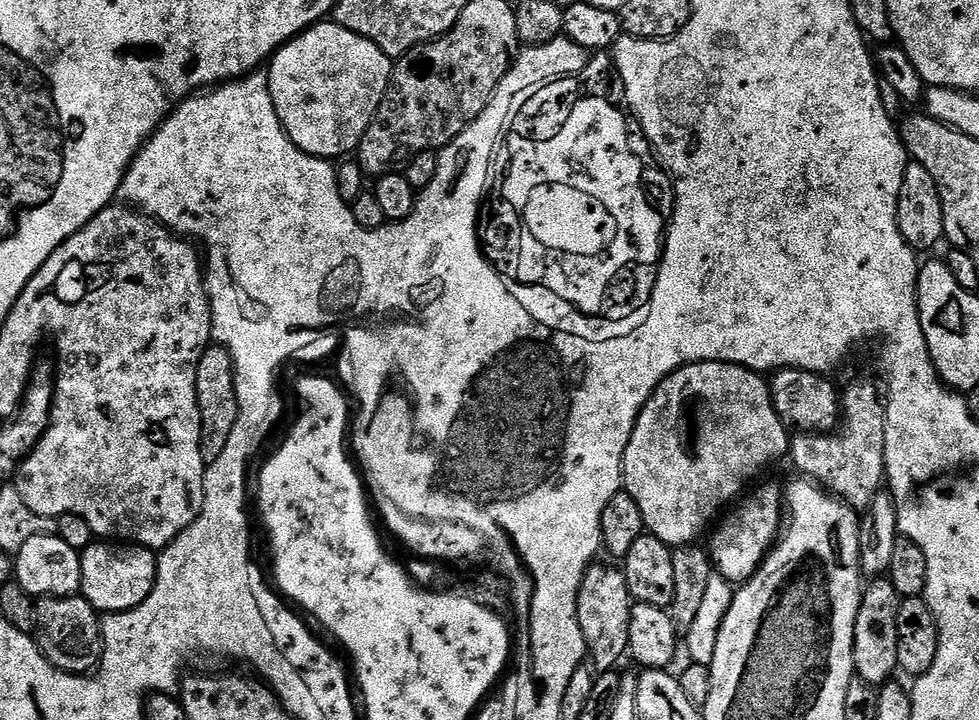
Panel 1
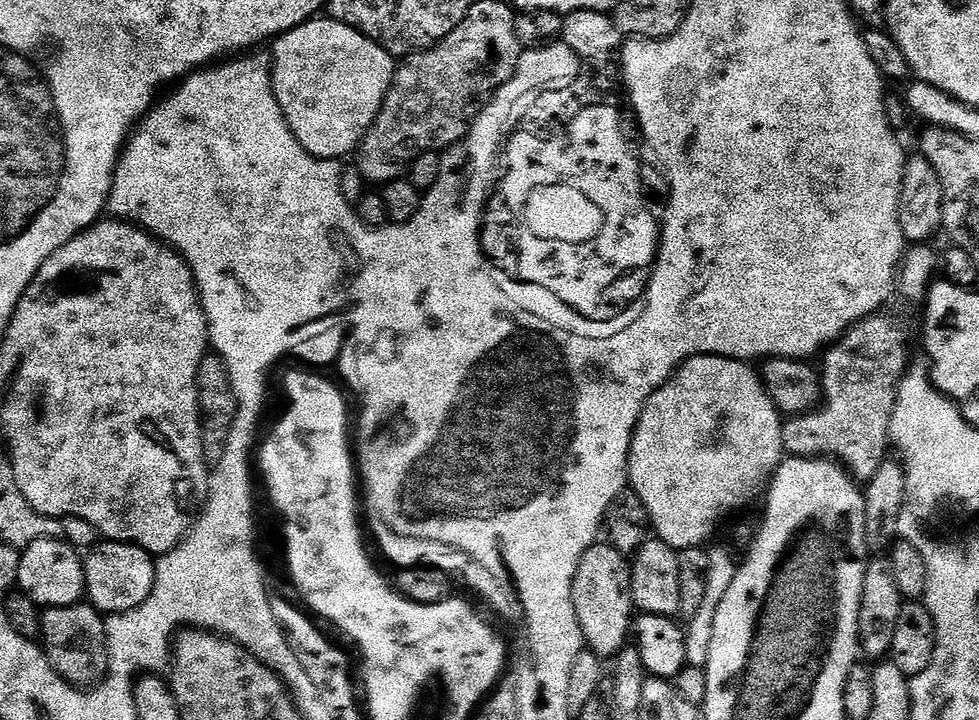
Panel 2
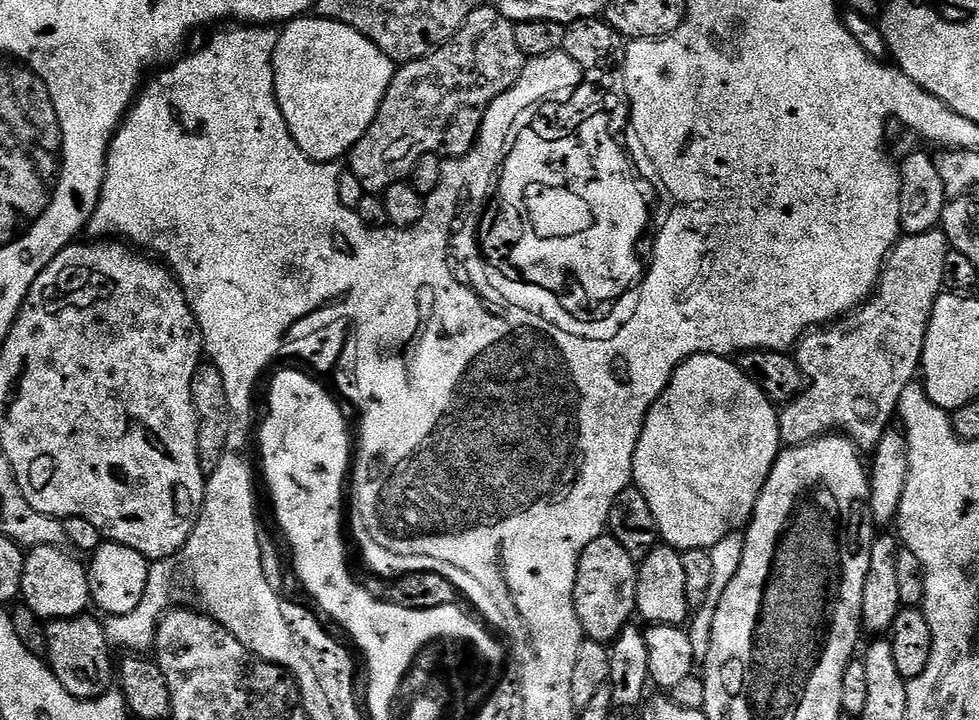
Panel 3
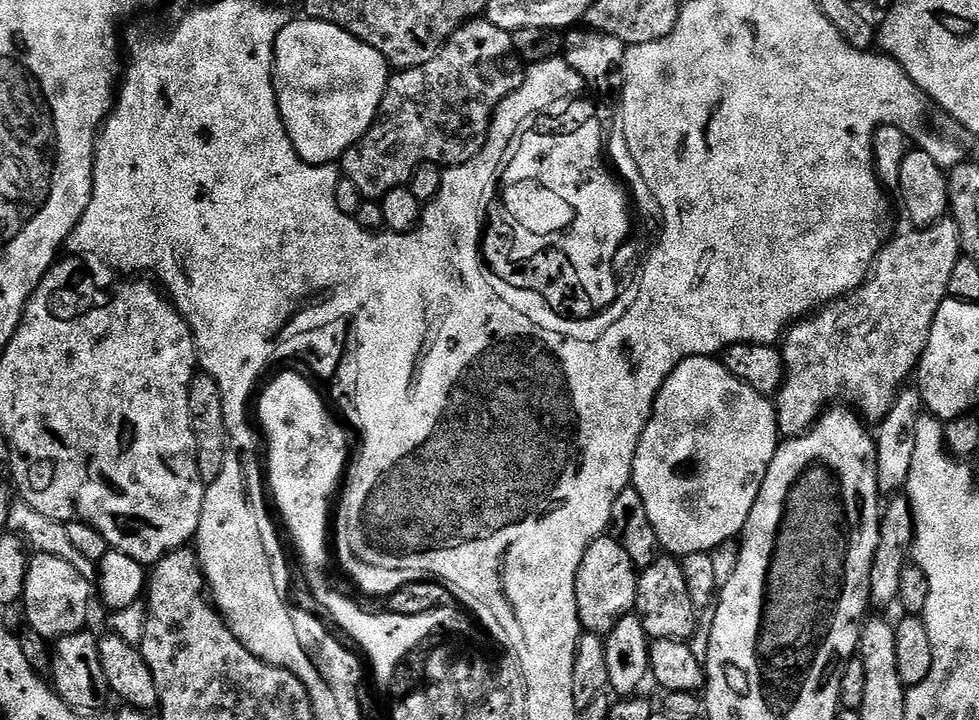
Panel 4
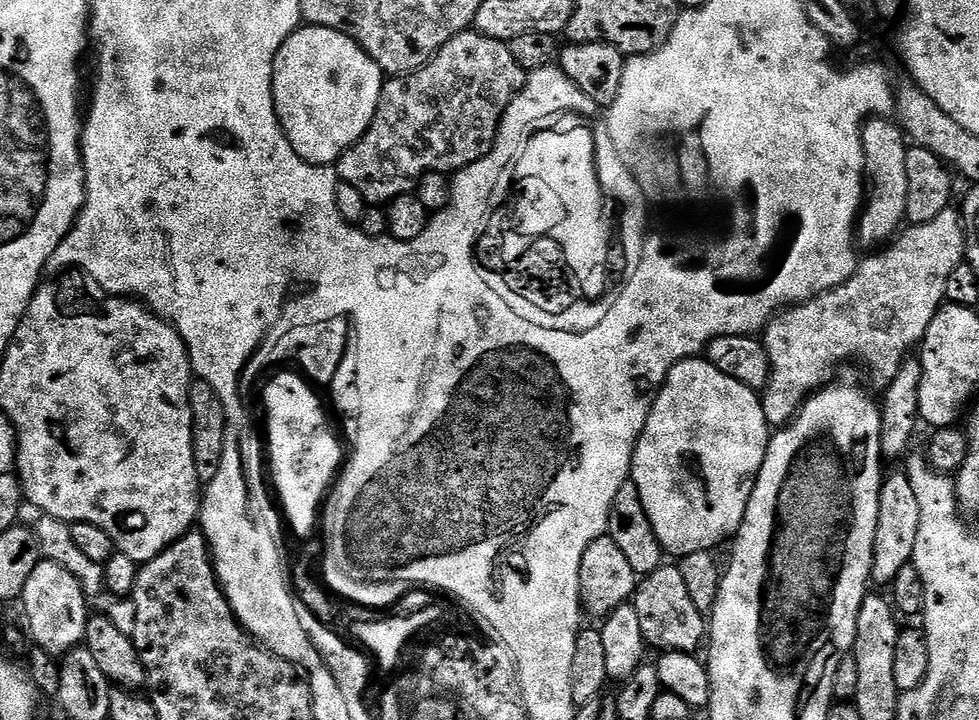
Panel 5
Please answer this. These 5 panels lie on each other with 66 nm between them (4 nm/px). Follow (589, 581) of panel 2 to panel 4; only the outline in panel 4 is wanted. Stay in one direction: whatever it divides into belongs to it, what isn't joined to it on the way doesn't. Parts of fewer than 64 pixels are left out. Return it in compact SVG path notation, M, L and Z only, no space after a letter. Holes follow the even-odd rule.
M605 534L587 547L575 574L575 602L581 627L596 635L607 635L623 616L634 609L637 598L638 569L630 561L630 554L616 539Z

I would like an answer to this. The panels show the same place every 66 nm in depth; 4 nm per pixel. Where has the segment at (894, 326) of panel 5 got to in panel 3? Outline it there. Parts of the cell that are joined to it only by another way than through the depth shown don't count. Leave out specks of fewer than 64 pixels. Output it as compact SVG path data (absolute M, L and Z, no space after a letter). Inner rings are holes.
M933 230L926 234L914 234L913 236L907 234L901 235L900 239L896 241L896 244L892 248L891 254L888 255L888 259L884 262L884 268L880 271L880 280L876 283L876 291L860 307L855 308L853 312L849 312L847 316L841 316L840 319L823 325L805 334L800 339L799 344L794 349L794 357L803 376L803 388L791 401L779 409L781 445L797 448L803 444L808 444L812 440L816 440L819 436L836 433L847 436L861 453L871 454L876 451L878 442L882 442L882 434L886 434L886 430L893 427L894 421L897 419L902 390L906 390L906 386L913 384L917 379L918 373L921 371L922 361L924 359L926 330L932 317L934 302L945 291L944 275L946 274L946 254L949 250L948 236L942 230Z

